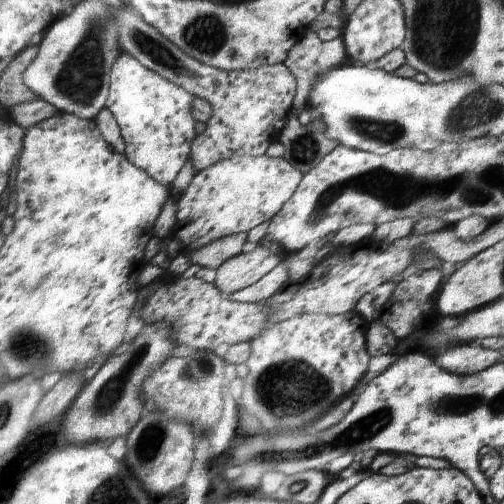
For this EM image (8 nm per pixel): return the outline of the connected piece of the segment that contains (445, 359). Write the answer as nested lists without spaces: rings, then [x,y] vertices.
[[[464,344],[432,354],[432,360],[445,372],[464,377],[493,366],[500,360],[499,352]]]

